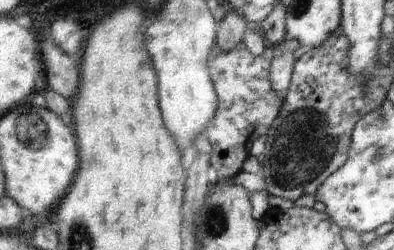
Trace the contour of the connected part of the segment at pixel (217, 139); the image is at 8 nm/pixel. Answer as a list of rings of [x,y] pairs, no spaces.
[[[246,44],[226,52],[216,45],[212,52],[211,70],[216,89],[220,94],[220,110],[215,123],[207,133],[213,145],[213,170],[223,178],[234,178],[244,168],[244,162],[251,156],[251,146],[260,136],[267,134],[279,117],[283,100],[271,85],[271,62],[275,50],[269,46],[260,58],[248,52]]]

